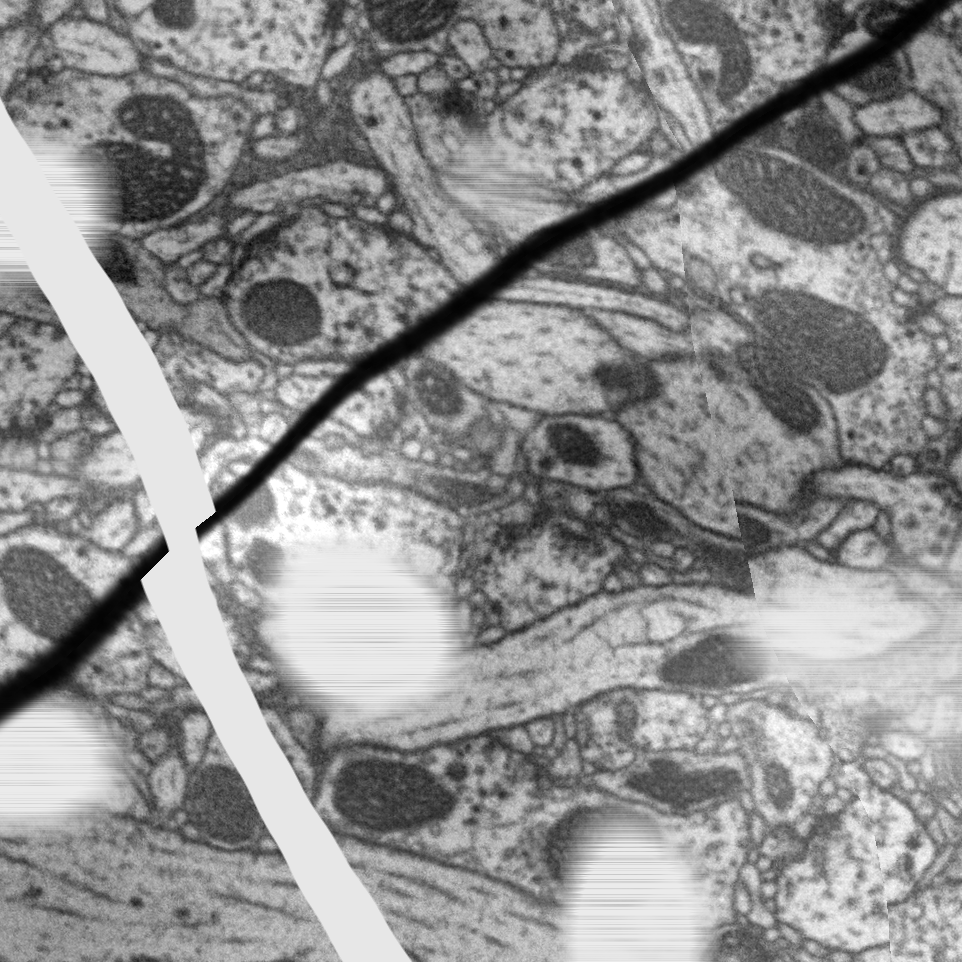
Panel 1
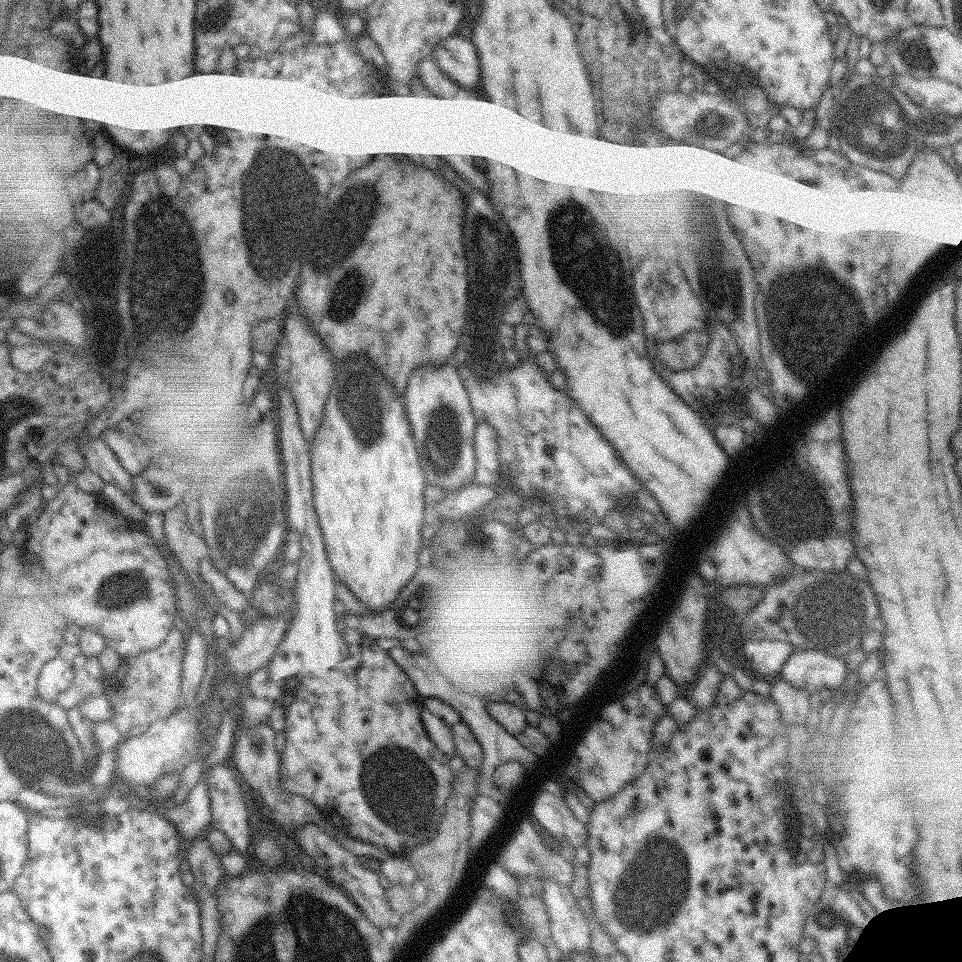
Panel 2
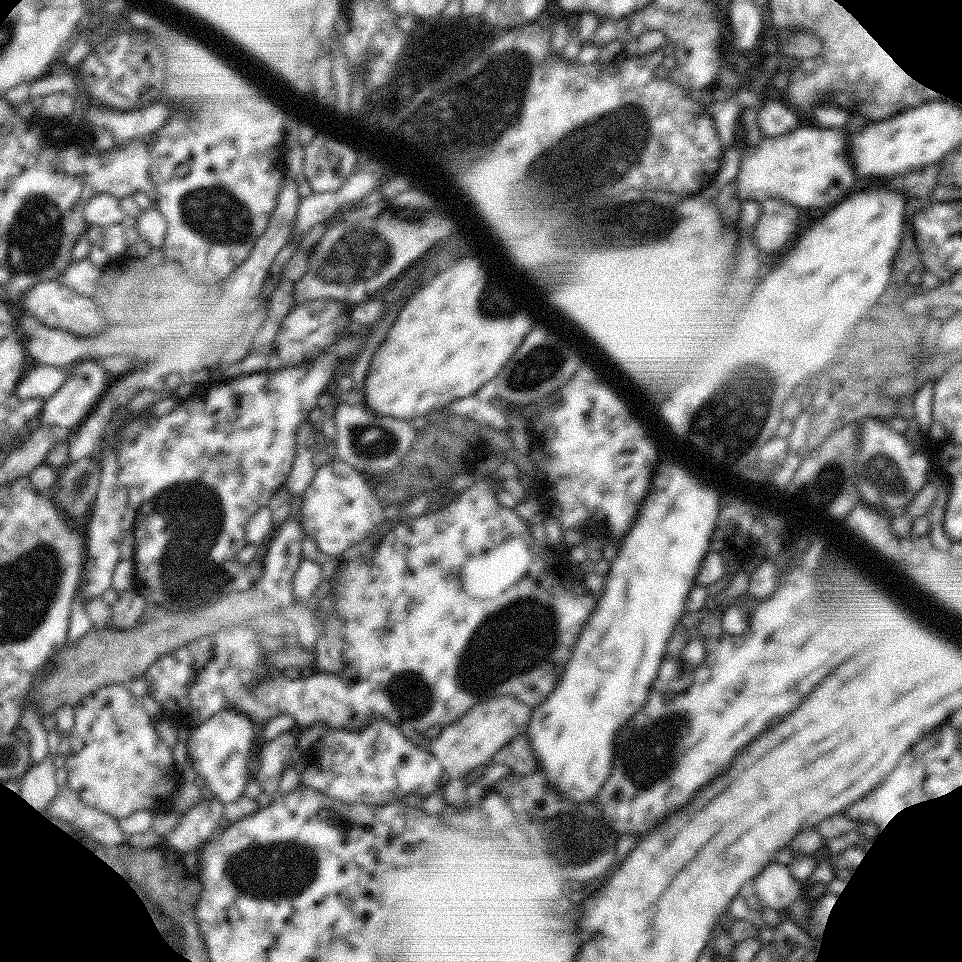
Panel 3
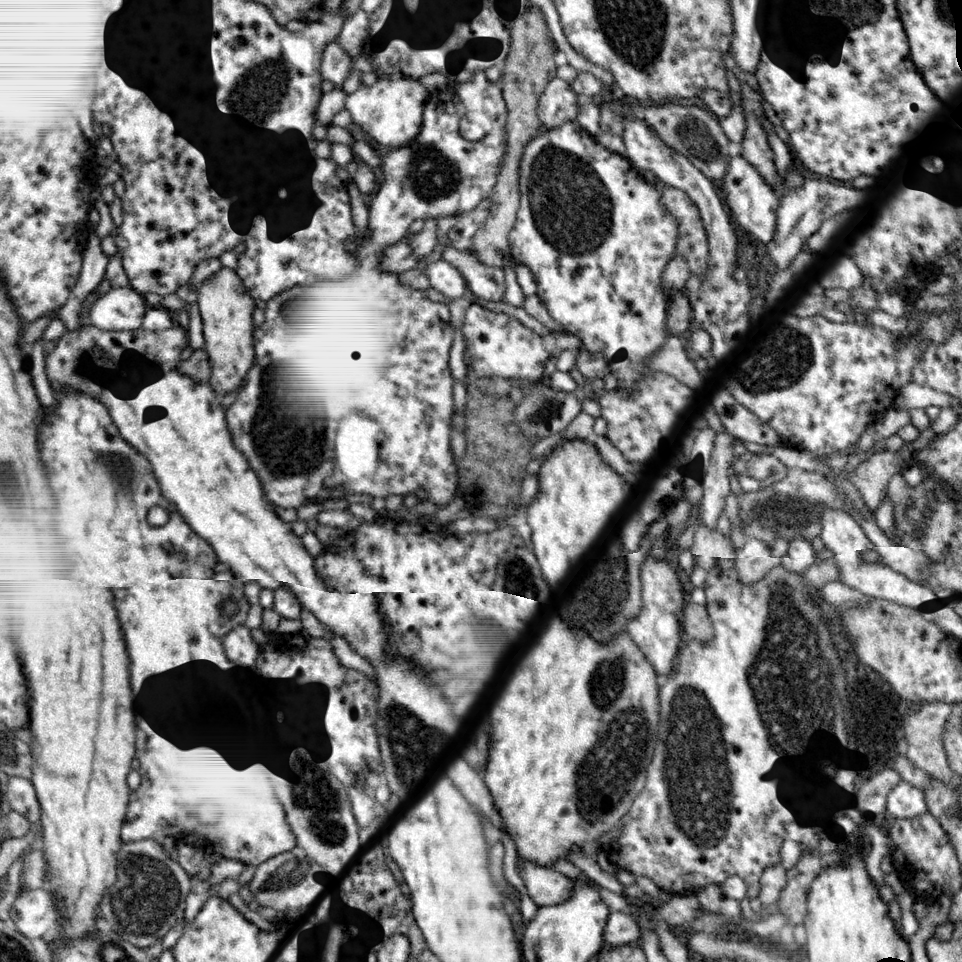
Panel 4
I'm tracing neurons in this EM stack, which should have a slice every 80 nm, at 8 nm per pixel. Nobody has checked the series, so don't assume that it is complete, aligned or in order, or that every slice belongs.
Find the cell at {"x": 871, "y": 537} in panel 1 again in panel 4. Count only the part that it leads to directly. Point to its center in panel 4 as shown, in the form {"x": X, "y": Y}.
{"x": 545, "y": 886}

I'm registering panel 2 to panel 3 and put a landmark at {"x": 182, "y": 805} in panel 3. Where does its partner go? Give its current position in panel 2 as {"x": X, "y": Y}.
{"x": 547, "y": 916}

